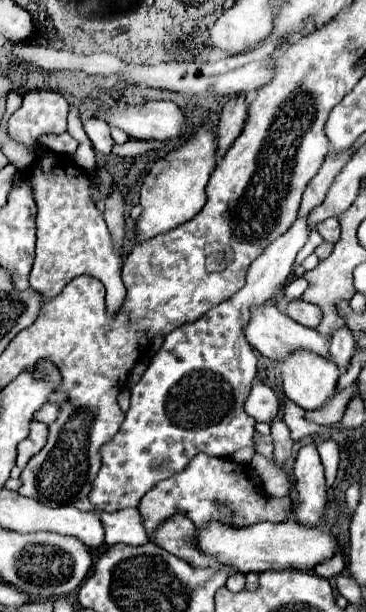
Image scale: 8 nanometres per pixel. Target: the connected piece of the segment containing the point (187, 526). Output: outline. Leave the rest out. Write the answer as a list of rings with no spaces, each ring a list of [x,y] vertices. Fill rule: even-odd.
[[[173,514],[169,520],[163,520],[163,524],[159,524],[159,528],[151,536],[151,542],[159,544],[175,556],[181,556],[183,560],[189,560],[189,564],[193,566],[221,568],[223,564],[217,564],[217,560],[209,560],[209,556],[201,556],[201,552],[197,552],[193,534],[195,524],[185,514]]]

